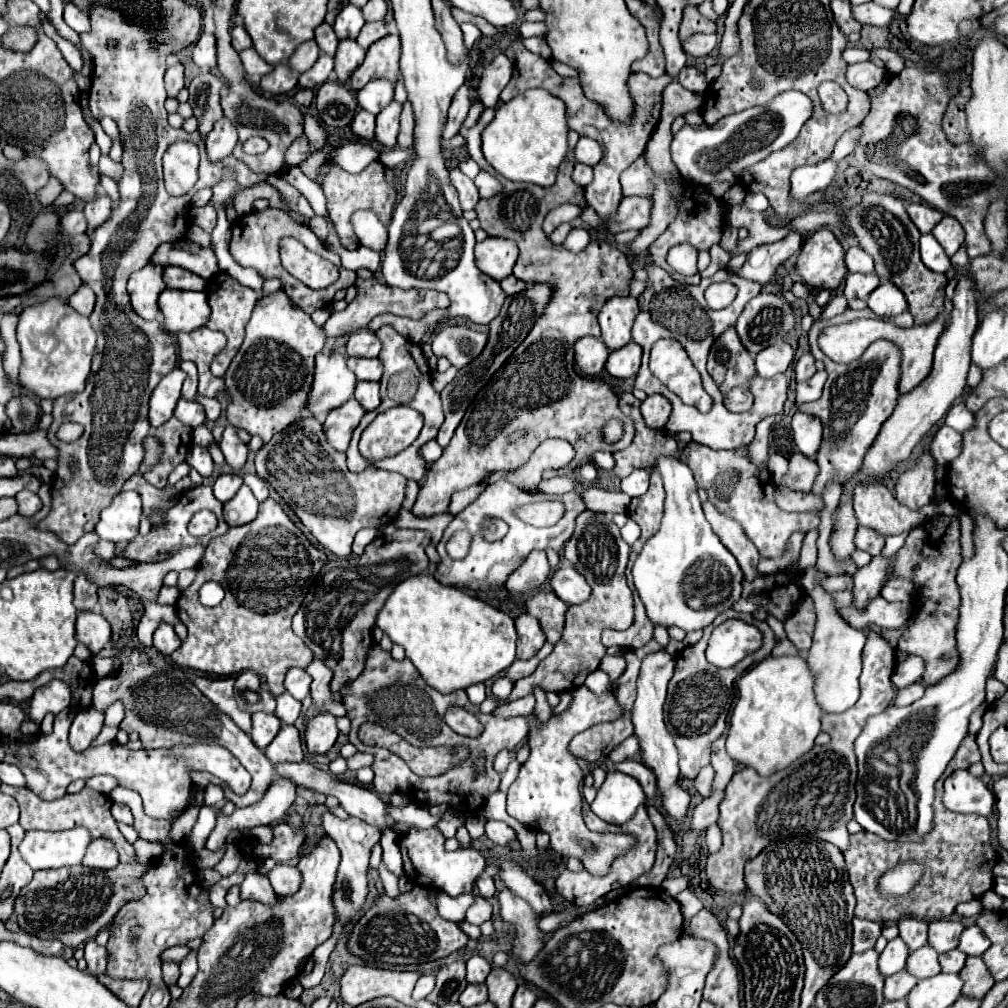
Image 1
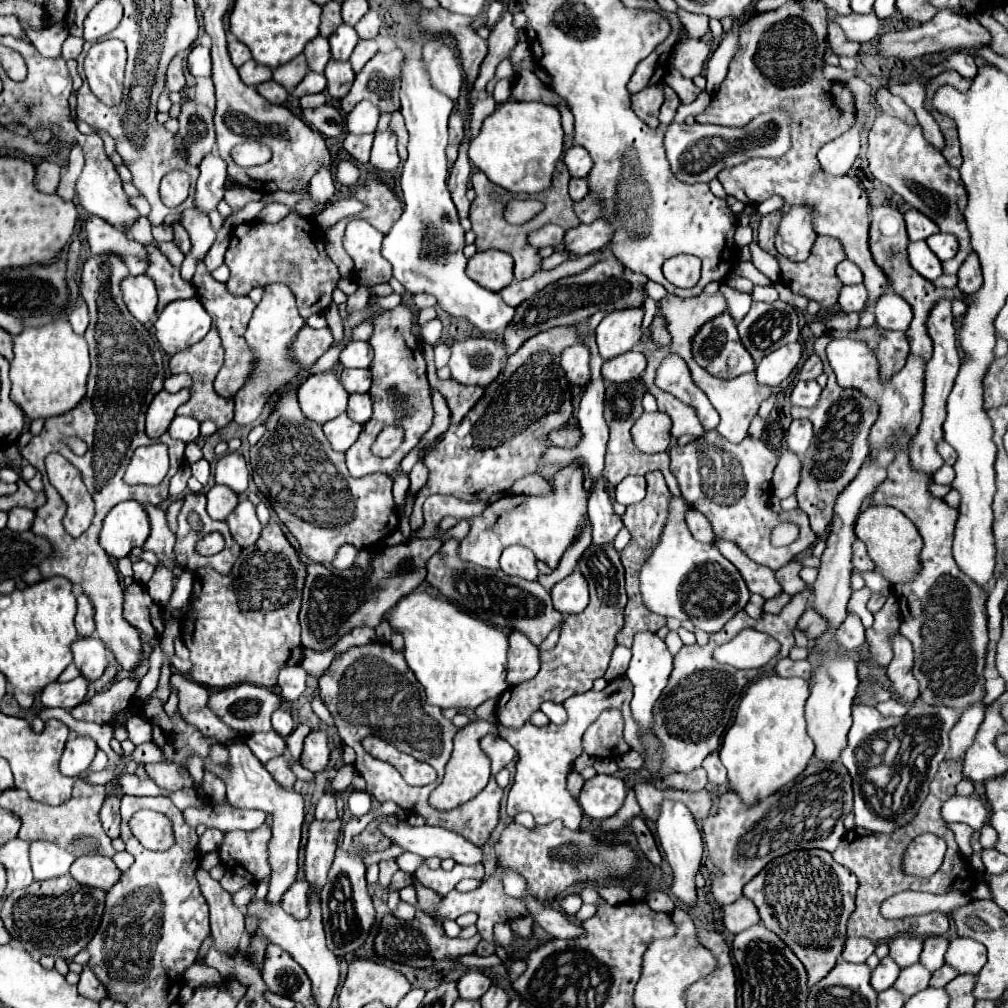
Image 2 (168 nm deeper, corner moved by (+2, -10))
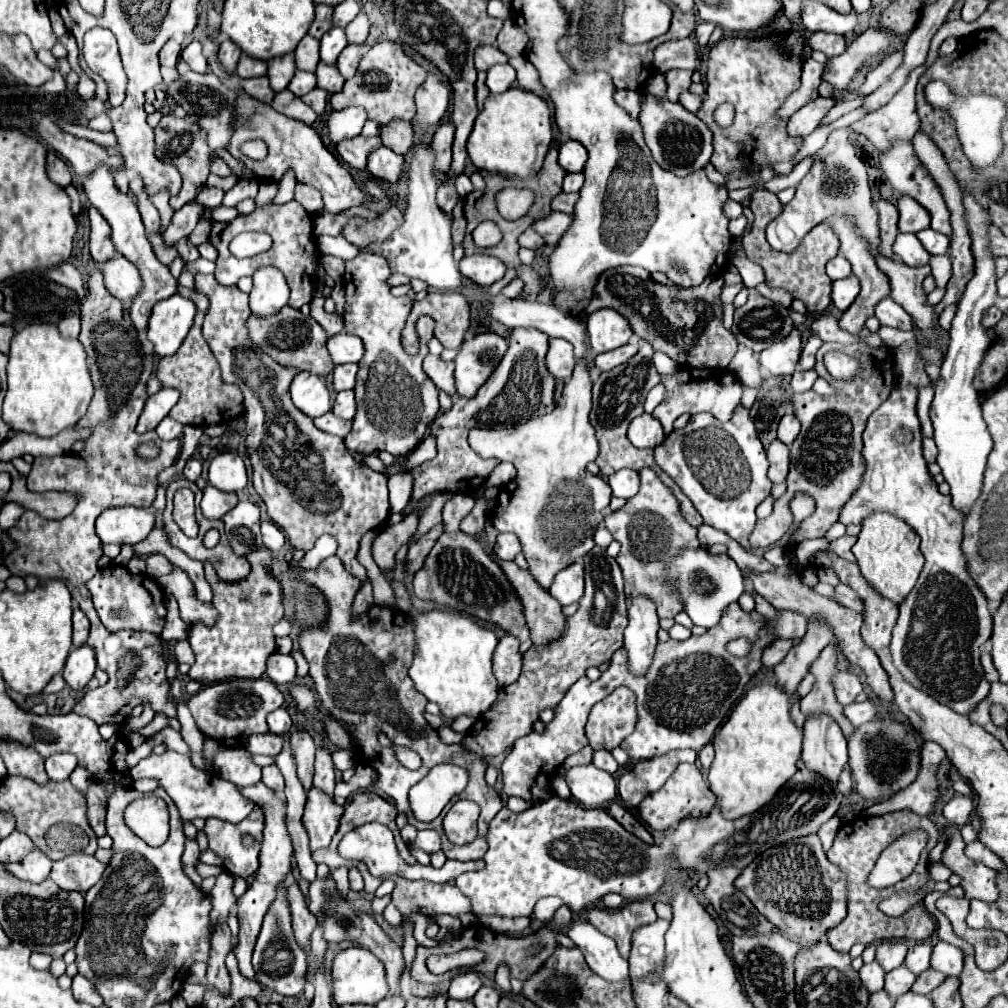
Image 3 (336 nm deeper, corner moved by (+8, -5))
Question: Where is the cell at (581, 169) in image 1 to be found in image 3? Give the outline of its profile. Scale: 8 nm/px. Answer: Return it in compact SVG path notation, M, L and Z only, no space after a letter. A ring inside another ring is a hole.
M566 174L564 178L564 192L578 192L584 184L584 174Z

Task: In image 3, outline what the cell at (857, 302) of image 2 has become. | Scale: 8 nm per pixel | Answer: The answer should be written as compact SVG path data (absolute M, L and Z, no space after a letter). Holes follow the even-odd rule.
M848 276L844 280L832 282L832 302L840 310L848 310L860 292L860 282L856 276Z

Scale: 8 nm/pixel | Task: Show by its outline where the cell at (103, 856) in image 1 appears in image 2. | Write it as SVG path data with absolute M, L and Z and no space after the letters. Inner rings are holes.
M100 855L78 857L70 867L70 875L80 885L96 887L102 891L108 891L120 879L120 871L114 865L114 861L110 857L100 857Z

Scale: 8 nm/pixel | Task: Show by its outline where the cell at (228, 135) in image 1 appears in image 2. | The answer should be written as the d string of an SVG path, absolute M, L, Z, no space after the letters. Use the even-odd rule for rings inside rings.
M218 151L206 155L200 163L200 177L196 183L196 209L204 215L216 209L222 201L226 189L226 163L220 159Z

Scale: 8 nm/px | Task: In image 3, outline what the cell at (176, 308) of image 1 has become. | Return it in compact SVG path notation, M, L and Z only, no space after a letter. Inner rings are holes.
M174 294L152 308L148 324L148 340L154 344L154 352L162 356L172 356L184 342L190 326L194 324L196 306L192 300Z

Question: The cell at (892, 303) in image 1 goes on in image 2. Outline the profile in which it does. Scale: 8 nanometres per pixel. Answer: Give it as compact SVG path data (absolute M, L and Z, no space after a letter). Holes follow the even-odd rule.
M884 293L876 305L876 325L882 329L898 329L906 331L912 321L912 307L896 293Z

